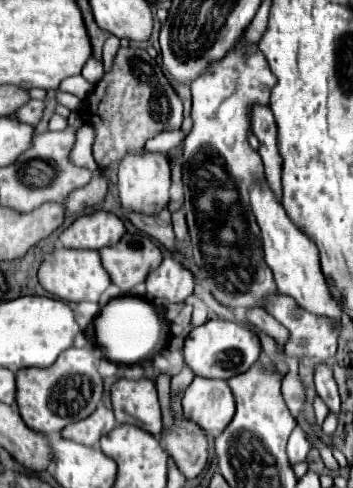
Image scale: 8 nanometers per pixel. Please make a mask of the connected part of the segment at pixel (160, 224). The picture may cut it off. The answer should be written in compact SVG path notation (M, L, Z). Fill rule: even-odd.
M164 209L158 215L148 215L148 217L140 215L140 213L132 213L132 211L126 211L126 215L132 221L132 225L136 225L140 231L144 231L146 235L160 241L168 251L176 249L176 245L174 245L176 237L172 231L172 219L170 219L168 209Z

